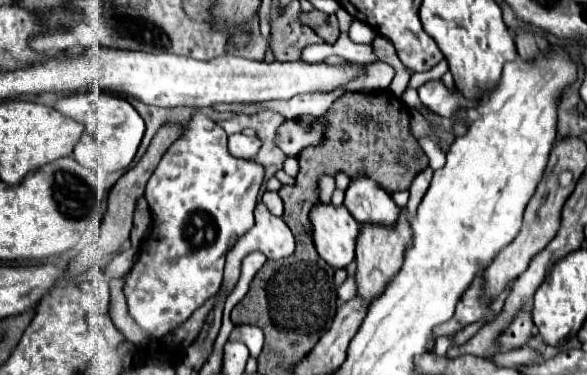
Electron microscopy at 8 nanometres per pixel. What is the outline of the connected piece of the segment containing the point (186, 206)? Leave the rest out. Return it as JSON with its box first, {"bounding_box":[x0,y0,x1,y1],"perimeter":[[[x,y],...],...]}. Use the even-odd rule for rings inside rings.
{"bounding_box":[124,110,264,338],"perimeter":[[[202,110],[194,112],[192,114],[192,120],[186,128],[186,132],[166,150],[166,154],[162,156],[158,168],[154,170],[152,178],[148,180],[148,186],[146,186],[146,202],[152,210],[152,232],[150,236],[142,242],[142,252],[138,256],[138,262],[132,266],[132,270],[128,272],[128,276],[124,276],[124,296],[126,296],[126,302],[128,302],[128,310],[132,314],[132,318],[152,336],[152,338],[162,338],[170,332],[170,328],[178,328],[182,322],[186,322],[190,318],[190,314],[200,308],[208,298],[212,298],[218,290],[220,290],[220,284],[222,284],[222,270],[224,270],[224,258],[226,258],[226,252],[230,250],[230,246],[240,238],[244,236],[252,226],[254,226],[254,208],[256,208],[256,198],[258,198],[258,190],[264,182],[264,166],[258,164],[256,160],[240,160],[240,158],[234,158],[226,152],[226,132],[216,124],[212,122]]]}

